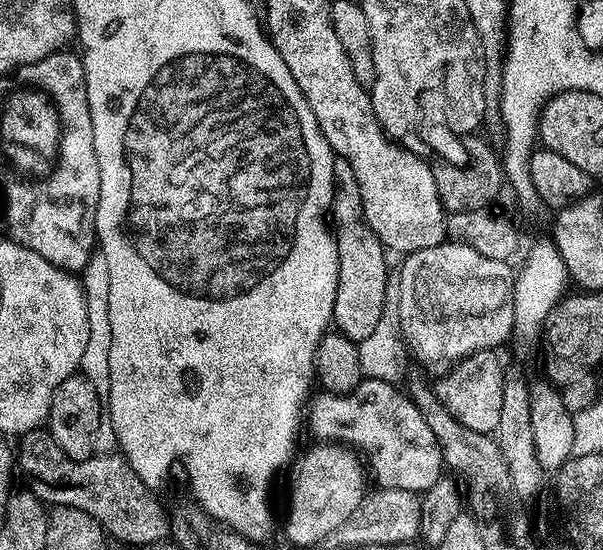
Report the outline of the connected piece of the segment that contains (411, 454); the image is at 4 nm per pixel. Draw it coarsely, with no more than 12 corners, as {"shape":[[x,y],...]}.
{"shape":[[364,379],[309,405],[309,429],[361,451],[378,488],[422,495],[443,452],[402,388]]}

